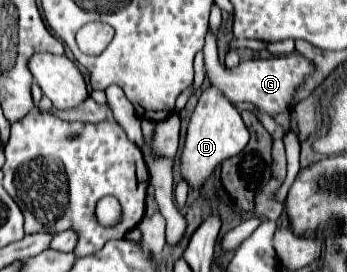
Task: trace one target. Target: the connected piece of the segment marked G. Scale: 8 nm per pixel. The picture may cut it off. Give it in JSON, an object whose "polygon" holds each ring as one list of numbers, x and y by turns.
{"polygon":[[208,28,208,36,204,40,202,54,204,54,206,76,214,88,218,88,230,102,256,104,268,116,288,110,294,88,300,86,304,82,304,78,314,70,312,64,296,52,288,54,288,56,272,56,268,60,248,60,248,62,240,62,240,66,236,66,236,68,226,68,220,64,220,60,216,56,216,42,214,42,214,34,210,32,210,28]]}

